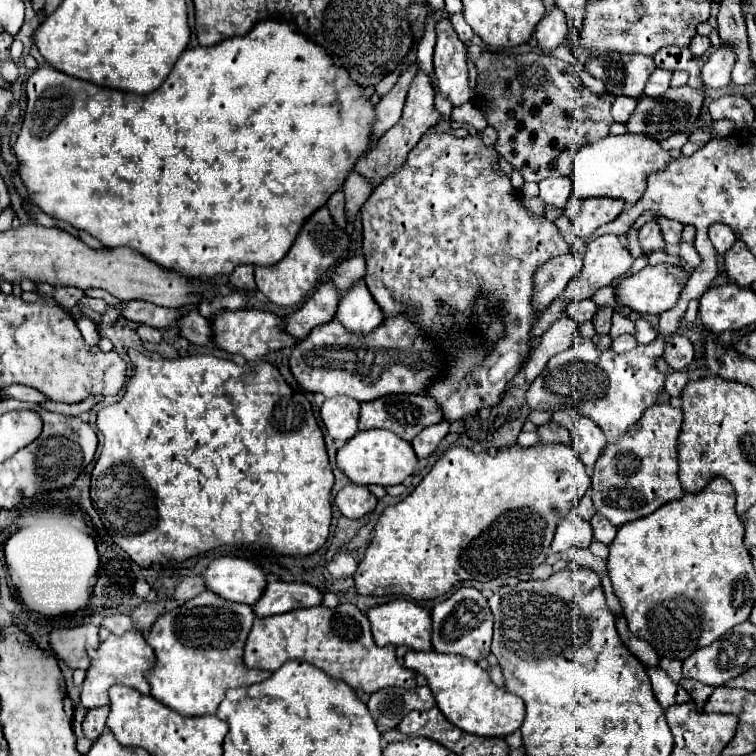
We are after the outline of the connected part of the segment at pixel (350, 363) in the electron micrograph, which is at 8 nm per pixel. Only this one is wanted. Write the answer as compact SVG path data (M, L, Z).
M334 318L328 326L312 330L306 340L300 340L292 348L290 370L300 388L308 392L320 392L326 398L344 394L358 402L366 402L392 392L424 392L424 382L432 378L432 354L428 354L428 342L424 342L404 318L382 322L368 338L352 338L352 334L348 334Z

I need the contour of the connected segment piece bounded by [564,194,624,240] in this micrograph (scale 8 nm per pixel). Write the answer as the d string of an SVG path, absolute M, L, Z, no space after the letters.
M570 196L564 214L572 220L576 236L588 238L596 228L612 222L624 210L624 202L614 198L576 198Z

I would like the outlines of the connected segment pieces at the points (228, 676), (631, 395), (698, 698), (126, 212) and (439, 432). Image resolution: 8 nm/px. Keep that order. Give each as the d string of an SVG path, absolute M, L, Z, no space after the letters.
M208 590L198 594L196 598L180 604L176 610L162 614L156 620L156 624L152 626L152 630L148 632L148 640L146 640L156 652L156 666L148 672L152 696L182 716L204 716L204 714L216 714L216 710L224 698L224 692L228 688L250 686L250 684L268 680L270 672L250 670L242 662L244 642L252 628L254 618L256 616L250 606L224 602L222 598L216 598L216 594L212 594Z
M658 336L648 346L638 344L630 352L616 354L612 348L598 350L590 338L578 338L568 350L552 356L542 374L530 384L526 392L528 408L532 412L576 408L604 432L608 444L616 444L622 434L638 422L642 412L656 404L656 396L662 392L664 376L656 370L656 358L664 346L666 340Z
M682 678L678 684L692 696L692 702L696 704L698 710L704 710L704 704L706 704L708 696L714 692L712 686L700 684L700 682L696 682L696 680L686 680L686 678Z
M280 20L258 22L246 36L228 38L216 46L186 50L174 64L166 82L158 90L144 96L100 88L92 82L76 80L74 76L58 72L52 66L42 66L30 74L26 98L28 106L24 124L12 152L18 158L18 174L30 200L48 216L56 216L58 220L72 224L76 230L92 234L106 248L128 246L154 264L174 270L184 278L214 278L218 274L230 274L240 264L272 266L280 262L290 250L302 222L326 204L330 194L344 184L344 178L354 168L356 160L370 148L368 134L374 118L372 104L362 98L362 88L348 78L348 72L334 66L330 56L324 54L324 50L320 50L314 42L308 42L308 38L298 34L292 24Z
M438 422L438 424L434 424L434 426L428 426L428 428L424 428L414 440L412 440L412 448L414 448L414 452L416 452L416 456L418 456L418 460L422 460L422 458L428 458L436 448L438 448L438 442L448 434L448 422Z

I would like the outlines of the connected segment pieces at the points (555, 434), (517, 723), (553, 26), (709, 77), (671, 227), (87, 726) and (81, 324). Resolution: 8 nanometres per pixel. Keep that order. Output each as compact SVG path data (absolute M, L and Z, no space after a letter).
M546 422L538 428L538 436L542 444L570 444L572 446L572 436L570 430L566 426L554 424L554 422Z
M410 650L404 656L404 666L426 676L428 686L436 698L436 706L460 730L486 738L504 738L522 726L524 702L516 694L510 694L504 688L496 686L490 680L488 672L482 670L474 660L454 654Z
M554 8L548 16L544 16L540 20L540 24L536 26L536 40L538 40L538 48L544 52L552 52L556 50L560 44L564 44L564 40L568 38L568 24L566 18L562 14L560 8Z
M726 46L714 50L710 54L710 58L706 60L706 64L702 66L702 72L700 72L704 88L720 90L720 88L730 86L730 82L732 82L730 72L732 72L732 66L734 66L734 58L736 56Z
M658 216L656 222L660 224L662 236L668 244L680 244L680 234L684 230L682 222L676 222L676 220L670 220L670 218L664 218L664 216Z
M110 706L88 710L88 714L86 714L86 718L84 718L84 724L82 724L84 736L86 736L88 740L92 740L92 742L94 742L94 740L102 734L102 730L106 728L108 712L110 712Z
M80 316L80 318L76 318L76 324L78 324L78 328L82 332L82 338L86 340L86 344L90 344L90 346L98 344L100 336L98 336L98 328L96 328L94 320L90 320L88 316Z

